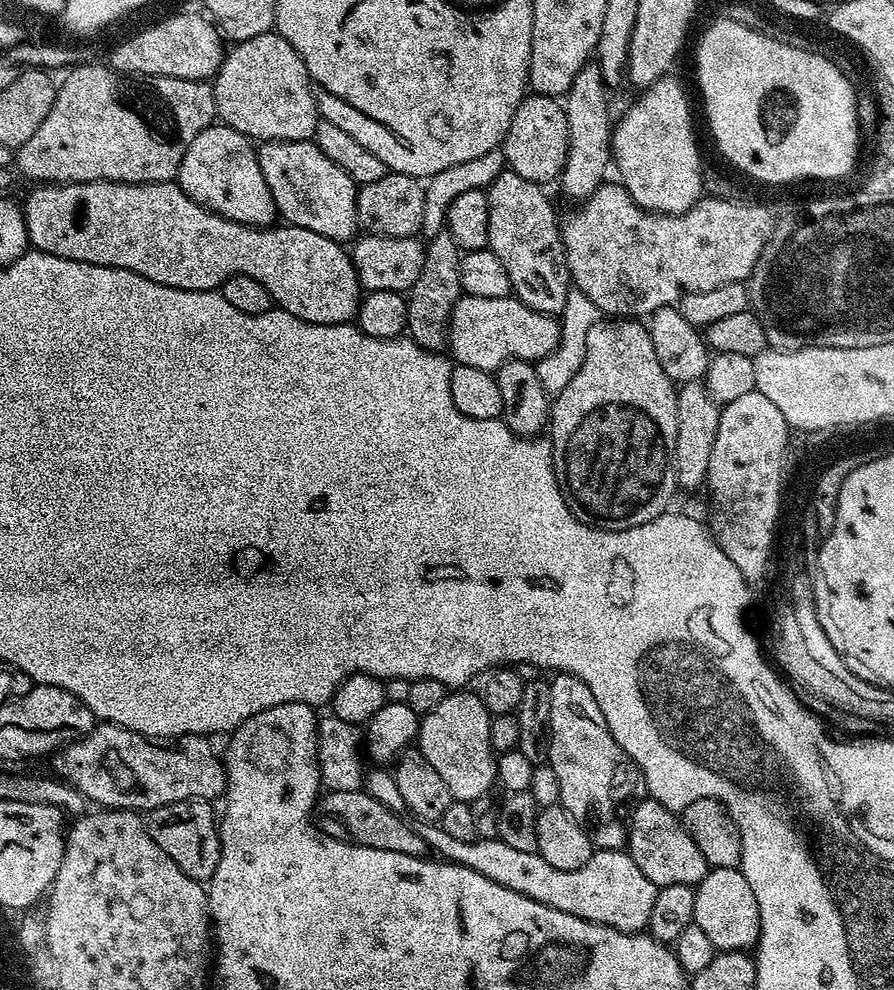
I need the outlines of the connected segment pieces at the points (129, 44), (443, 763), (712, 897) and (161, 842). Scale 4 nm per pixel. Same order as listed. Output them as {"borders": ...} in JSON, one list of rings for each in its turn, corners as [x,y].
{"borders":[[[[180,16],[174,22],[159,23],[131,35],[111,49],[111,67],[133,76],[169,76],[187,80],[203,80],[215,77],[224,61],[226,48],[220,29],[211,32],[208,24],[194,22],[193,16]]],[[[452,690],[434,710],[421,719],[418,733],[418,750],[438,770],[446,790],[453,800],[477,802],[497,783],[497,753],[490,746],[490,722],[492,716],[486,710],[483,699],[472,690]]],[[[739,867],[712,868],[701,884],[695,885],[693,921],[710,937],[721,952],[742,952],[751,949],[760,938],[758,898],[750,890],[750,882]]],[[[183,800],[182,802],[153,808],[146,816],[150,838],[154,838],[154,842],[158,842],[158,847],[178,865],[178,870],[182,870],[182,874],[201,882],[212,879],[220,857],[218,816],[217,813],[212,813],[212,807],[213,805],[207,800]]]]}

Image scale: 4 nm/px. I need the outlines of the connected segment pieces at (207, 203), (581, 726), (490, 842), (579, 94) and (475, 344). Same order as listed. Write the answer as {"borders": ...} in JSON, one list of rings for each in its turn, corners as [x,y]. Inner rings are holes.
{"borders":[[[[214,122],[194,142],[182,158],[176,180],[190,199],[222,218],[230,218],[251,228],[266,228],[278,220],[274,194],[262,178],[262,166],[258,166],[257,149],[253,141],[234,130],[229,124]]],[[[569,672],[553,675],[550,680],[550,728],[548,730],[548,763],[558,774],[560,803],[579,820],[593,814],[594,809],[606,809],[608,794],[636,792],[644,788],[644,774],[614,742],[590,686]]],[[[420,822],[415,829],[437,857],[466,866],[490,878],[490,882],[498,882],[498,886],[526,894],[546,906],[554,906],[554,910],[566,910],[566,914],[610,926],[619,932],[640,934],[649,927],[658,889],[650,878],[646,878],[646,874],[642,874],[642,870],[638,870],[634,858],[630,858],[627,851],[596,850],[586,866],[578,866],[578,870],[558,870],[550,866],[550,862],[546,862],[539,852],[517,850],[514,846],[506,846],[506,842],[498,838],[462,842],[450,838],[450,834],[446,834],[446,830],[442,830],[436,822]]],[[[589,62],[578,70],[567,96],[562,100],[568,127],[568,157],[558,187],[572,202],[582,202],[587,196],[594,194],[594,190],[598,190],[598,186],[605,183],[607,176],[604,175],[607,174],[608,168],[610,172],[610,165],[613,163],[614,115],[612,116],[612,108],[608,105],[608,92],[610,88],[604,83],[599,64]]],[[[462,295],[449,314],[447,351],[456,364],[474,366],[474,370],[495,373],[503,363],[514,358],[535,362],[541,360],[546,354],[550,354],[558,345],[560,345],[559,319],[555,315],[539,313],[538,310],[530,309],[514,295],[502,298],[474,298]]]]}

